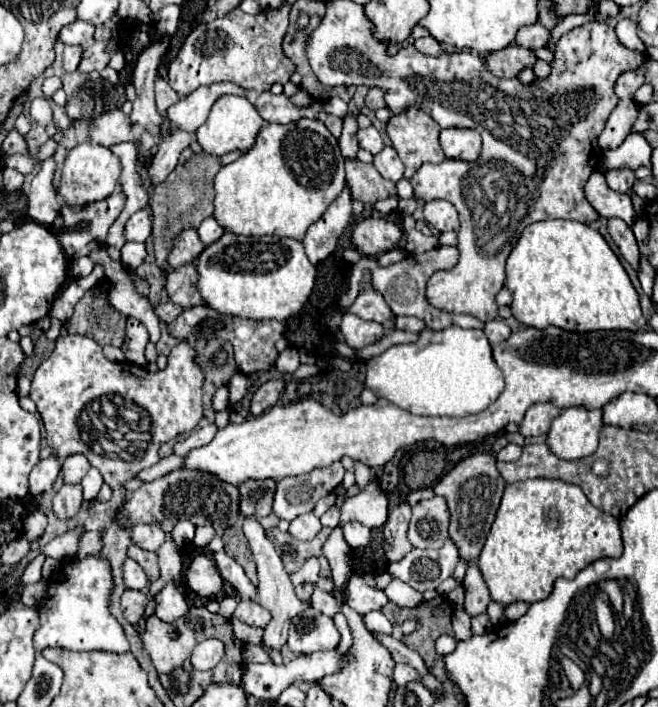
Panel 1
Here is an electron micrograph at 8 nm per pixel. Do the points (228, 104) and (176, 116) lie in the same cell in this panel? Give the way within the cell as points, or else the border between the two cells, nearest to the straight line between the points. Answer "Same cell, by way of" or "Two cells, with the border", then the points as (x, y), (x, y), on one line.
Two cells, with the border (194, 134), (205, 123), (215, 101), (219, 97), (223, 95), (238, 95), (249, 98)

